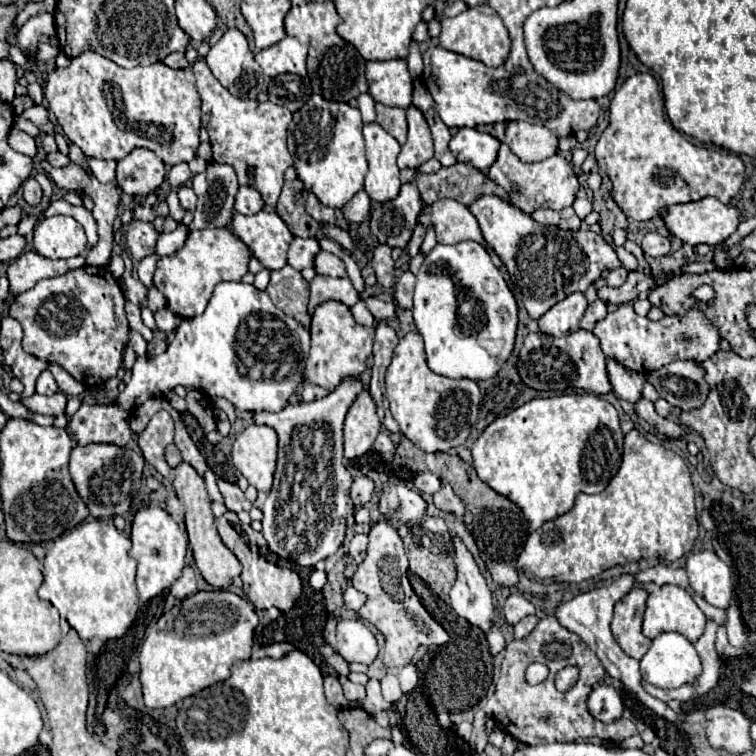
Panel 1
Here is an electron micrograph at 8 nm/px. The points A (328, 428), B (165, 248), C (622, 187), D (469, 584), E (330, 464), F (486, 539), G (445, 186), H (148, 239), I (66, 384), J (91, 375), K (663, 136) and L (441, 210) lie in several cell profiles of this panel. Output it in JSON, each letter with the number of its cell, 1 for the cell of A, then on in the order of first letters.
{"A":1,"B":2,"C":3,"D":4,"E":1,"F":5,"G":6,"H":7,"I":8,"J":9,"K":3,"L":10}

